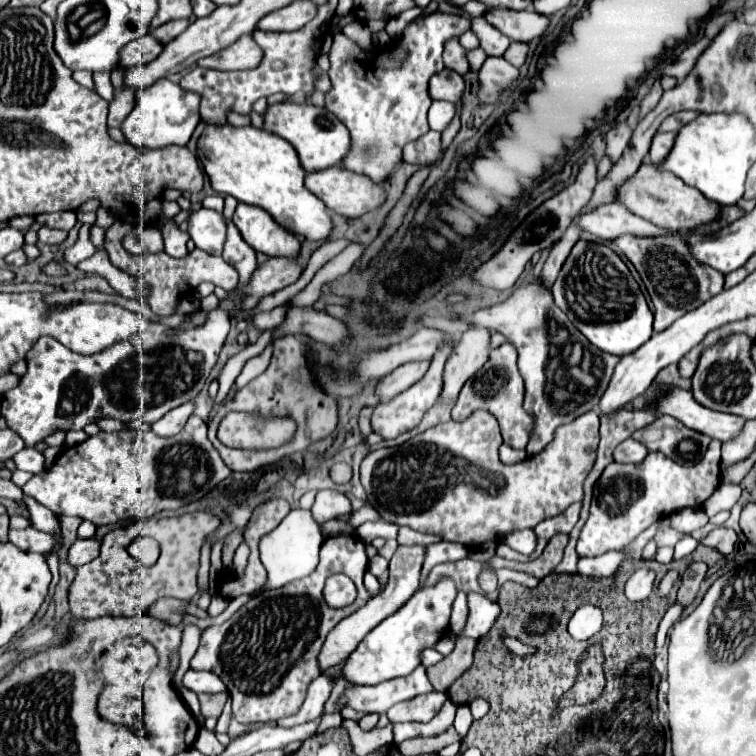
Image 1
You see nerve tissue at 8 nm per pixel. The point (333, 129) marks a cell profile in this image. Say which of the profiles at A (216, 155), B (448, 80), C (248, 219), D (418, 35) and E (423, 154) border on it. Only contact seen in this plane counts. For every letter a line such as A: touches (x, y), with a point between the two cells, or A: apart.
A: touches (290, 144)
B: apart
C: apart
D: touches (345, 127)
E: apart

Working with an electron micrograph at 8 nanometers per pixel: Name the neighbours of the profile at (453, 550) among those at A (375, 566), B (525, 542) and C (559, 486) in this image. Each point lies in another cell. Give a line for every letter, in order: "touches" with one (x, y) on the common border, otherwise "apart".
A: apart
B: apart
C: touches (457, 542)

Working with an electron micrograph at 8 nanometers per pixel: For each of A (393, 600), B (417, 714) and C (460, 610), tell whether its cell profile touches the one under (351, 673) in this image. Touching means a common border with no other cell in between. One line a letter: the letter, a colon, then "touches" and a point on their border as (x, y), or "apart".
A: touches (381, 620)
B: apart
C: touches (450, 610)

